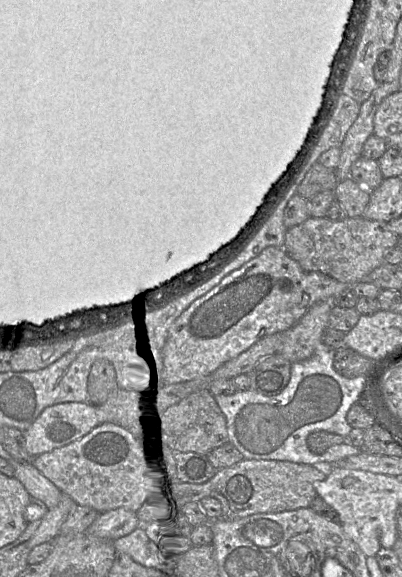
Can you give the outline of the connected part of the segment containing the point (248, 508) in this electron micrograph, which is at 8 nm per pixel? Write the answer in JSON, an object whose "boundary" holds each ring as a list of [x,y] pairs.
{"boundary":[[[243,459],[231,467],[219,469],[205,483],[190,484],[170,480],[159,482],[157,494],[162,503],[162,512],[180,510],[188,503],[199,502],[206,497],[217,499],[222,506],[222,517],[233,521],[260,513],[278,513],[300,508],[309,508],[317,497],[314,482],[322,481],[326,475],[312,465],[276,460]]]}

